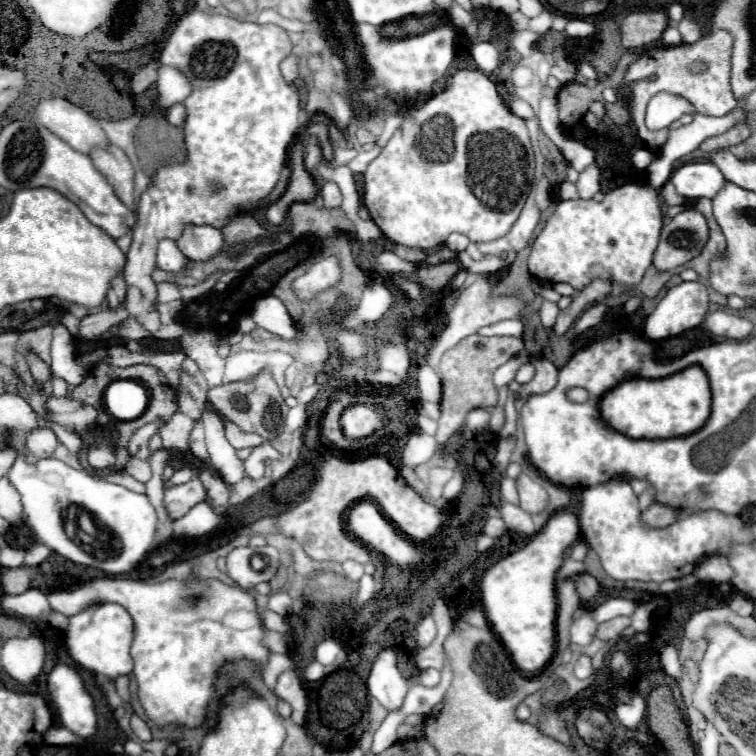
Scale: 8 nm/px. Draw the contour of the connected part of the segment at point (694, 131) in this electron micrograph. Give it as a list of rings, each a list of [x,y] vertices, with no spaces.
[[[740,109],[730,111],[724,117],[704,117],[704,115],[694,115],[694,121],[688,125],[682,125],[678,129],[668,131],[668,141],[662,145],[662,159],[666,163],[674,163],[692,151],[700,147],[700,143],[712,135],[728,131],[732,125],[740,123],[744,119],[744,113]]]

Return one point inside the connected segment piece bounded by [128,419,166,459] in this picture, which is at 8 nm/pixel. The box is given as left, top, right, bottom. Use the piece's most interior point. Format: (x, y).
(138, 447)

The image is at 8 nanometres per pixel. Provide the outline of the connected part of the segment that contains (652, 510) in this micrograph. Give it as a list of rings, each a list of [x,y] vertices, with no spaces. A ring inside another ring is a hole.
[[[652,503],[642,513],[642,517],[652,527],[668,527],[672,525],[672,521],[678,519],[678,509],[672,509],[670,505],[662,505],[662,503]]]

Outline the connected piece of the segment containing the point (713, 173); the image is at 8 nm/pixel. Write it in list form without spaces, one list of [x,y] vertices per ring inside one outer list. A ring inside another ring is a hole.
[[[708,161],[684,163],[670,177],[676,193],[686,199],[712,199],[724,187],[724,181],[724,175]]]

